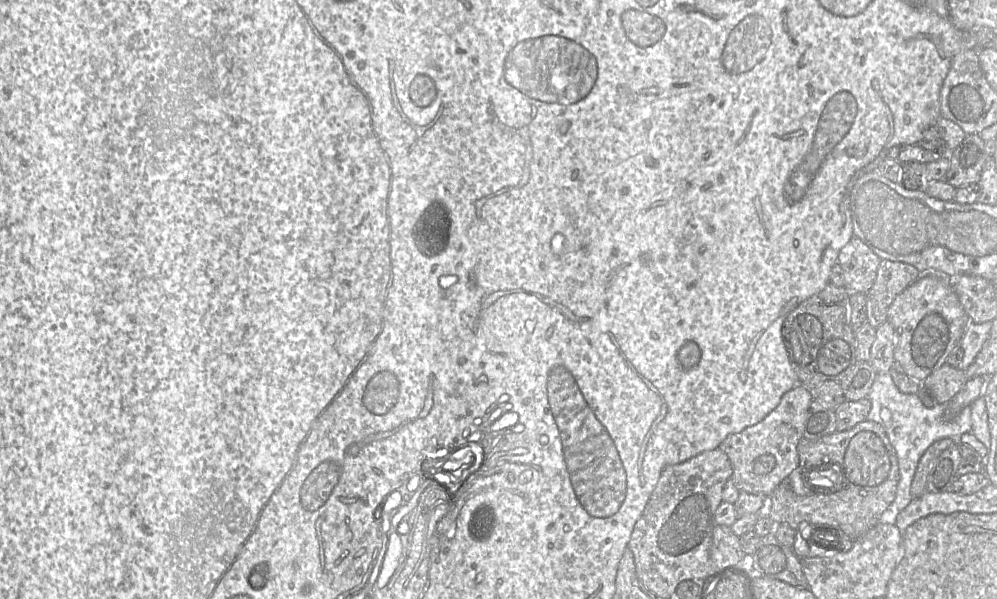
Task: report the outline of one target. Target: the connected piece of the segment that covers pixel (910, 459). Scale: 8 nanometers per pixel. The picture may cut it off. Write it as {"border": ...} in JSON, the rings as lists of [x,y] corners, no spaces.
{"border":[[[890,372],[877,374],[867,398],[871,401],[871,410],[867,419],[879,423],[885,429],[898,459],[900,479],[896,497],[879,520],[883,524],[895,524],[898,514],[912,500],[911,483],[921,456],[939,439],[950,438],[955,443],[959,443],[962,434],[971,432],[971,409],[970,406],[965,407],[953,421],[947,422],[943,419],[945,404],[936,403],[931,408],[925,407],[917,394],[901,392]]]}

